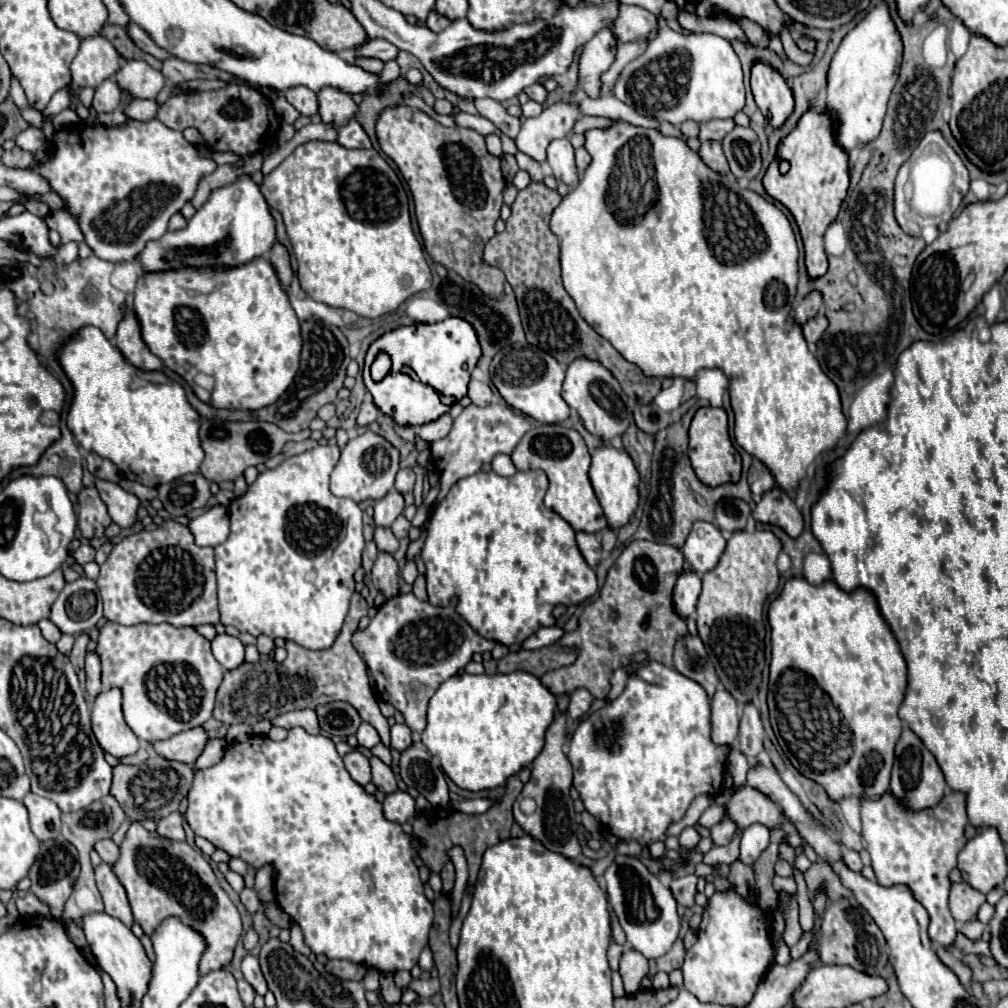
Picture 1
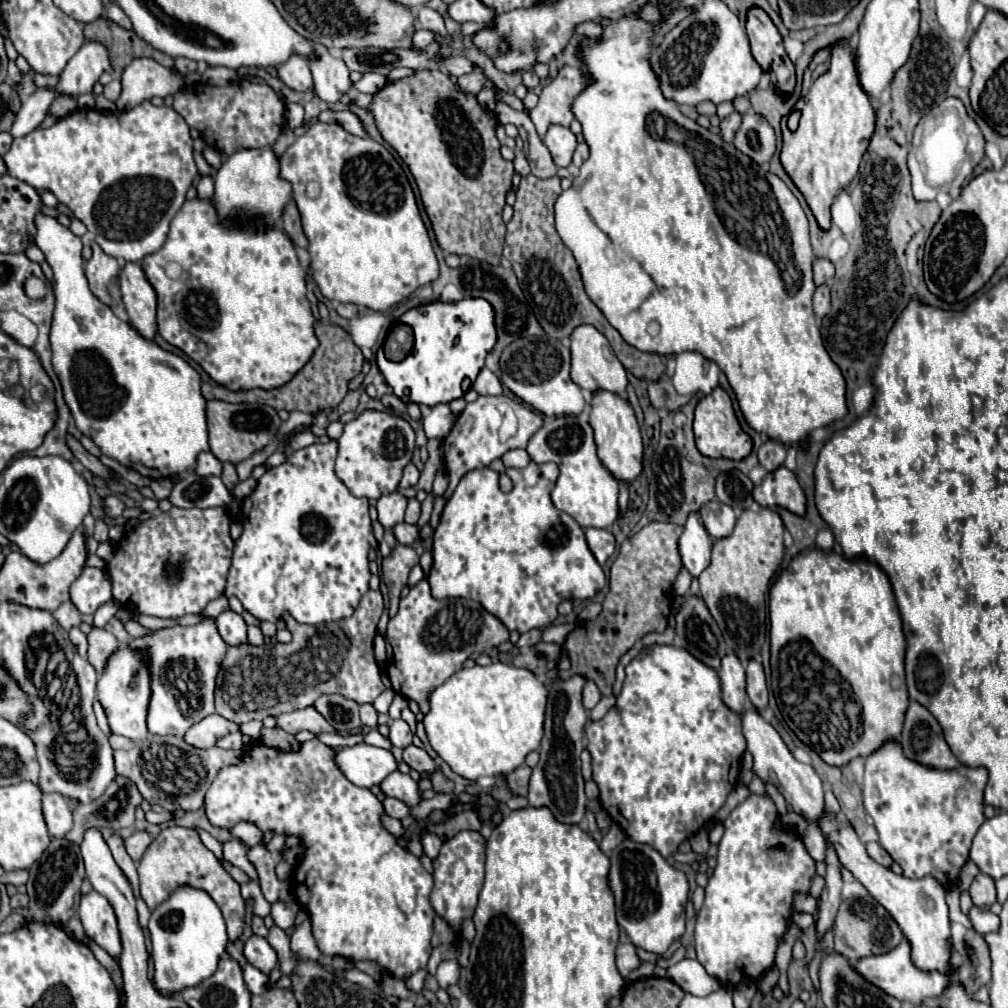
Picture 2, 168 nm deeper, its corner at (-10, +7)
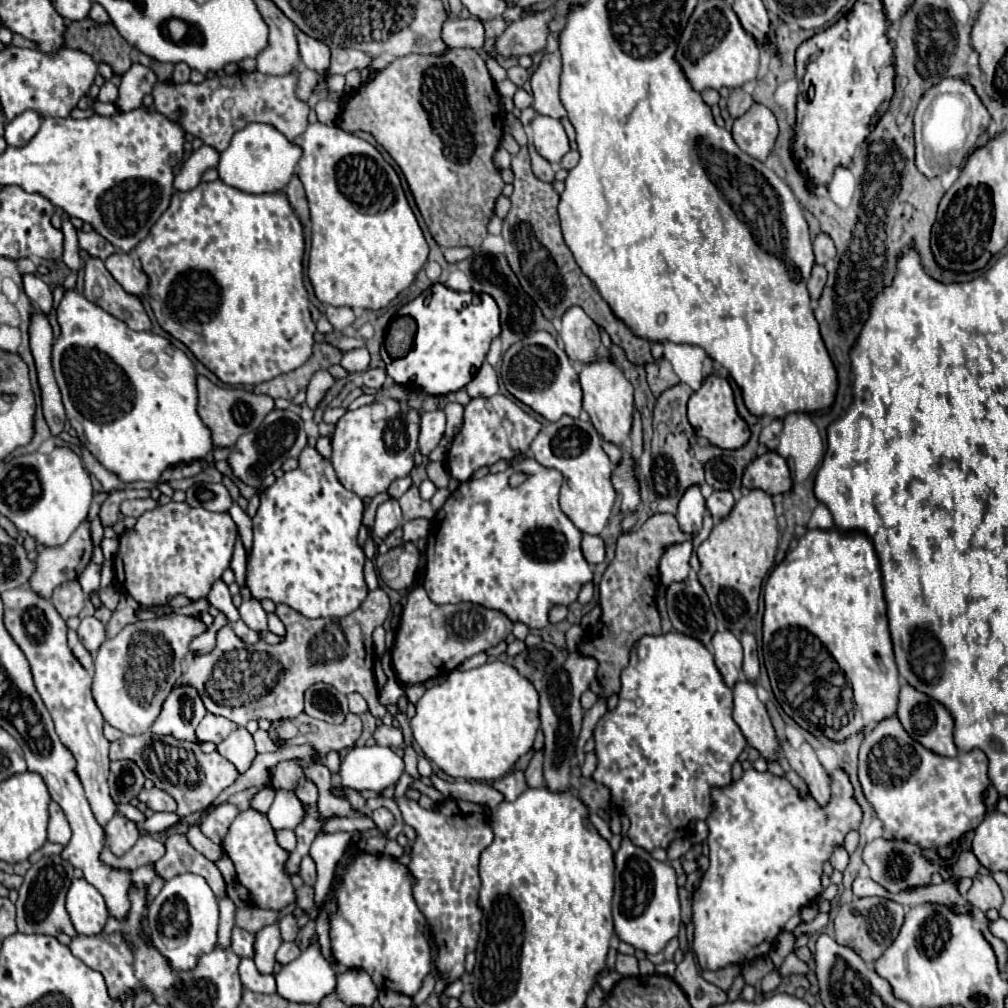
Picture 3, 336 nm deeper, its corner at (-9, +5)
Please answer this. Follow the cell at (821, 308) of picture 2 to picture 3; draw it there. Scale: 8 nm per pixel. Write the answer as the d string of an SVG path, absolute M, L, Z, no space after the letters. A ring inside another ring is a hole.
M814 263L812 275L810 275L810 281L808 281L810 297L812 297L812 299L818 299L820 293L822 293L822 289L824 289L824 285L826 285L826 267Z

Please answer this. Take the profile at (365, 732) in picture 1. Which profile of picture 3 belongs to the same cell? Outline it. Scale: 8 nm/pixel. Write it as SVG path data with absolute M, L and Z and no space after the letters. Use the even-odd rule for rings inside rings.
M360 693L348 695L348 705L350 705L350 711L356 713L356 715L362 715L368 709L368 705L366 705L366 701L364 701L364 697Z

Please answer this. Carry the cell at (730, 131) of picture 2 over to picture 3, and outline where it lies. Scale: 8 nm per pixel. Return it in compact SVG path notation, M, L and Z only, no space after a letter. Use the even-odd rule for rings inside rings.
M730 89L730 97L728 97L728 111L730 111L730 115L736 119L736 117L740 117L740 115L744 115L748 109L750 109L750 105L752 105L754 101L752 101L752 95L750 93L746 93L744 89Z

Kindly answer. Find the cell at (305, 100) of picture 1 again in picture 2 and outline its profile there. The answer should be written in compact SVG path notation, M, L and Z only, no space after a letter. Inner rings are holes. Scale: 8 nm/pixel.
M293 55L287 63L279 65L277 75L281 75L281 81L285 81L295 91L311 91L313 89L313 77L311 77L309 63L299 55Z

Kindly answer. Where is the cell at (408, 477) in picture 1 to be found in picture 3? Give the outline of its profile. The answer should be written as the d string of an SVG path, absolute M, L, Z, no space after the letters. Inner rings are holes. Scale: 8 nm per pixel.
M402 477L402 479L396 479L396 481L392 481L390 483L390 487L388 487L388 495L392 497L392 499L400 499L406 491L408 491L408 487L412 485L412 479L410 477Z

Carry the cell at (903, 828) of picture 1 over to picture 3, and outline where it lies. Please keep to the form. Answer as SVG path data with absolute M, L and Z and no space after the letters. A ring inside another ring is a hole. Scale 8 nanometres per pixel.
M888 717L876 723L872 731L866 733L860 745L860 763L858 763L858 777L864 789L866 799L872 803L876 815L884 823L884 837L886 839L904 839L916 843L924 849L928 847L944 847L948 843L956 843L964 837L966 831L976 829L984 815L984 791L990 785L988 779L988 759L980 749L960 751L956 759L948 759L920 747L902 727L898 717Z

